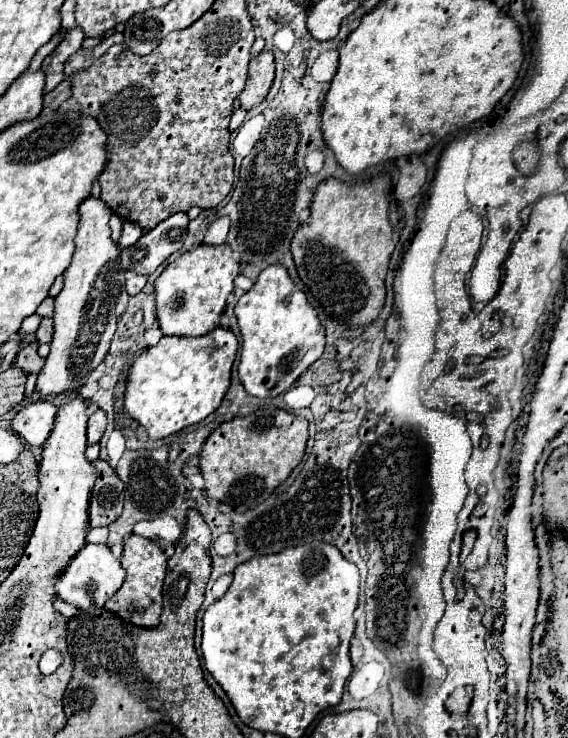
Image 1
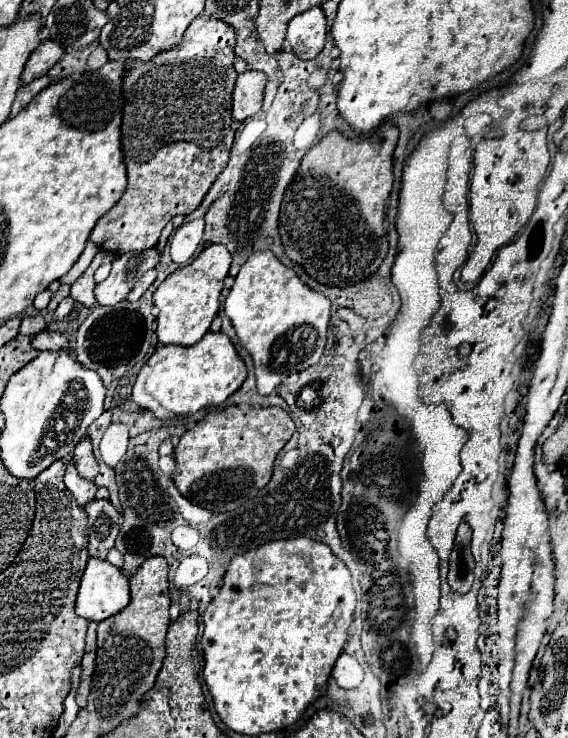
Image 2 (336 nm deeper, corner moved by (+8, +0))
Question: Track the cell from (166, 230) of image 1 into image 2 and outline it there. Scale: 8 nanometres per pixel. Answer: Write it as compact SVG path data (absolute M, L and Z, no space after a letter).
M156 248L144 250L144 252L126 252L126 254L118 254L112 260L112 272L110 276L96 284L96 300L102 306L116 306L118 302L126 300L126 296L130 294L132 286L138 282L138 278L154 268L160 260L160 254L156 252Z

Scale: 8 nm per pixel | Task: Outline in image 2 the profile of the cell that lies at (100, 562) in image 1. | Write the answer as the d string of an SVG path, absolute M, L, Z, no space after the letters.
M90 558L80 582L76 614L92 622L102 622L124 610L128 600L130 584L128 578L120 574L120 568L106 560Z

